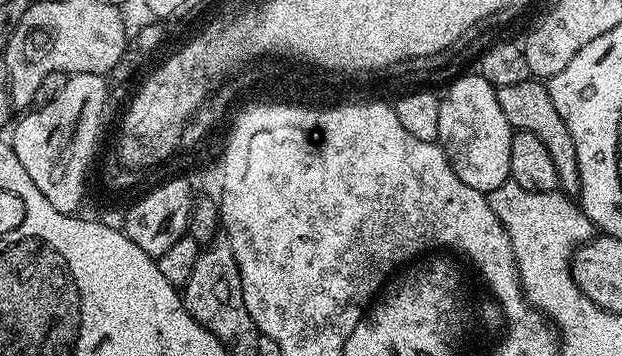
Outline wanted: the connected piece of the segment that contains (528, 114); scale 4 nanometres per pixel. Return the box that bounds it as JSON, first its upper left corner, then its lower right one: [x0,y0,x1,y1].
[496,78,580,194]

